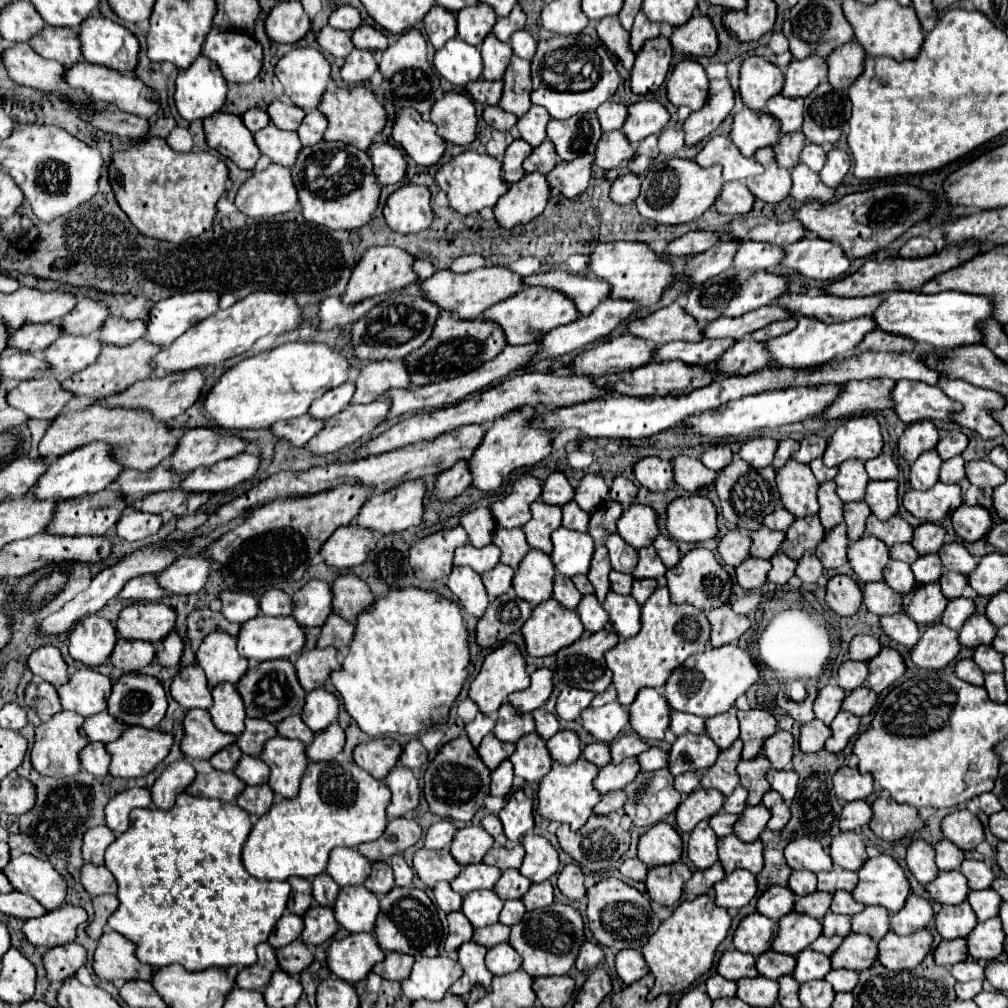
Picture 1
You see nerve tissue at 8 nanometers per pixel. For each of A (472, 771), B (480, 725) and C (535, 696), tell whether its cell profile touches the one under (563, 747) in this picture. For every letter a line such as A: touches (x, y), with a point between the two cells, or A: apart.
A: apart
B: apart
C: apart

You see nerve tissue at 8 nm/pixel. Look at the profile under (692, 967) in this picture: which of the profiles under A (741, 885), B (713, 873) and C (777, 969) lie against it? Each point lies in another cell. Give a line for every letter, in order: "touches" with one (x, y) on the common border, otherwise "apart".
A: touches (717, 904)
B: touches (704, 893)
C: apart

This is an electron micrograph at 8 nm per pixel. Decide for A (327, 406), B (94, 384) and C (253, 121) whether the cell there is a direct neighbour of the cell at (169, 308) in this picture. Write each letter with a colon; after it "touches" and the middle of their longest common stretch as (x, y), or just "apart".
A: apart
B: touches (152, 342)
C: apart

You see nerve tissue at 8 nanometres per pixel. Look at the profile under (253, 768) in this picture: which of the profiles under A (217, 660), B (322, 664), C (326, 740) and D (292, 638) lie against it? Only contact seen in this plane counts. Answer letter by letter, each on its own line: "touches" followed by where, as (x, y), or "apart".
A: apart
B: apart
C: apart
D: apart

